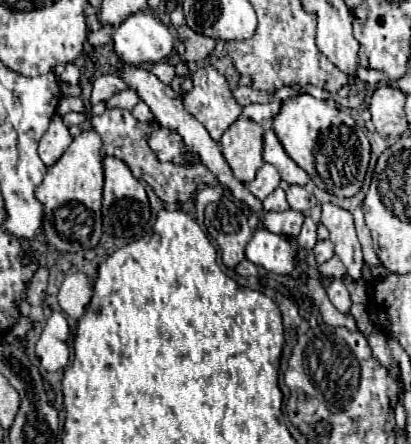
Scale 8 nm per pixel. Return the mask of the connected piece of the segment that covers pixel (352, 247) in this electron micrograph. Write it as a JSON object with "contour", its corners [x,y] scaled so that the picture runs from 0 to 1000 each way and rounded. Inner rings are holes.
{"contour":[[[796,455],[781,464],[781,505],[805,523],[805,545],[815,550],[815,572],[835,586],[844,617],[859,631],[878,631],[888,586],[878,572],[878,550],[873,550],[873,536],[864,523],[854,477]]]}

